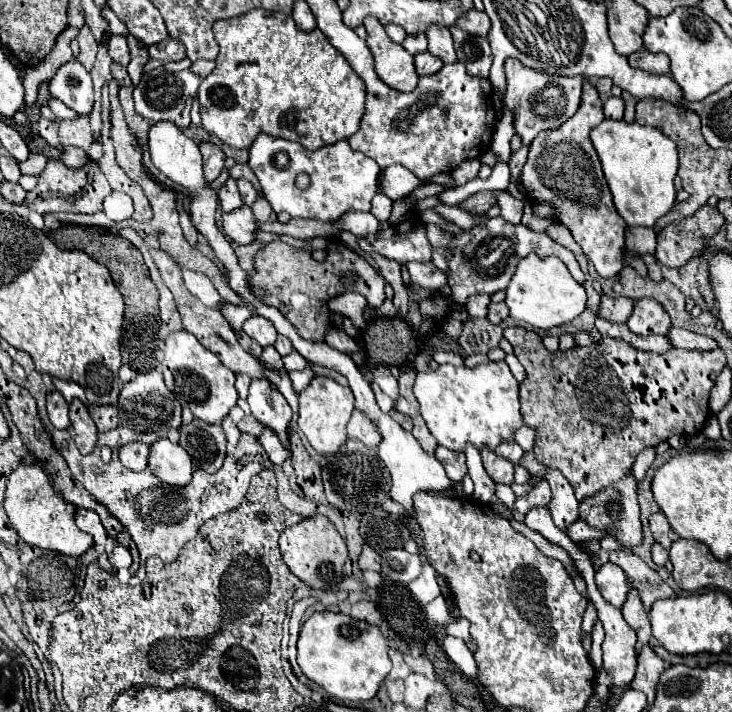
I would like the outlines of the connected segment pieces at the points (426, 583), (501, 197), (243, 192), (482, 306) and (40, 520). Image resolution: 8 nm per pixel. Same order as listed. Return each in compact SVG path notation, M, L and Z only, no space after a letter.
M424 567L422 575L410 583L410 591L412 595L422 603L422 605L428 605L430 601L434 601L438 595L440 595L440 589L438 589L438 583L436 583L436 571L432 567Z
M496 191L498 195L498 207L502 209L502 217L510 223L520 223L522 219L522 201L516 201L514 197L510 197L506 191Z
M238 179L238 191L240 191L240 197L242 197L244 205L252 207L254 201L256 201L256 197L258 197L256 191L254 191L254 187L246 179Z
M472 295L472 297L468 297L468 301L466 301L468 315L476 317L476 319L484 319L488 303L490 303L490 295Z
M20 465L12 471L8 485L6 485L6 513L16 529L16 533L34 547L58 551L62 555L80 557L84 551L92 547L92 537L82 533L74 523L74 513L68 511L68 503L62 499L62 495L52 487L50 477L42 469L42 465Z

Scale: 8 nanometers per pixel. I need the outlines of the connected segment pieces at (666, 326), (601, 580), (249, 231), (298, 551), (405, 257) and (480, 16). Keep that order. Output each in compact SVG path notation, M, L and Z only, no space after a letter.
M654 299L634 301L634 309L626 325L636 335L666 335L672 329L672 321L668 313Z
M612 561L604 563L596 571L596 585L598 585L602 597L608 603L612 603L614 607L622 607L622 603L626 601L628 589L630 589L624 571L618 565L614 565Z
M240 207L230 213L222 213L222 231L238 245L252 243L256 231L252 209Z
M308 517L298 525L288 527L280 537L280 551L290 571L312 589L334 589L344 579L344 563L348 559L348 547L334 525L324 517Z
M422 221L382 229L370 245L380 257L396 261L398 265L406 265L410 261L432 261L432 245L426 237L426 227Z
M470 9L470 13L466 13L466 17L458 19L456 27L464 29L464 31L468 31L472 35L478 35L478 37L488 37L488 33L490 33L490 19L486 17L486 13Z

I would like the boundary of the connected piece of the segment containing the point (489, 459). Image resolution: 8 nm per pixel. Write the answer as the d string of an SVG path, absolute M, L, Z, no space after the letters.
M482 449L482 463L484 463L486 473L496 483L504 483L504 485L512 485L514 483L514 465L510 461L496 457L490 449Z

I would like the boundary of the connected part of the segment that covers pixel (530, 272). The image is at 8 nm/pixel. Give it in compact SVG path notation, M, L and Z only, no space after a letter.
M528 255L518 263L516 273L506 289L504 303L510 309L510 317L526 321L538 329L552 329L570 323L586 309L586 289L570 275L560 259L538 259L536 255Z

